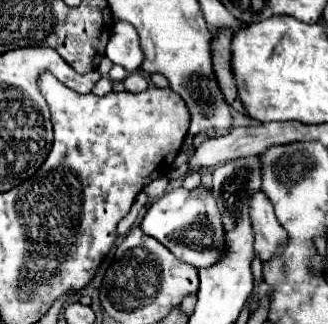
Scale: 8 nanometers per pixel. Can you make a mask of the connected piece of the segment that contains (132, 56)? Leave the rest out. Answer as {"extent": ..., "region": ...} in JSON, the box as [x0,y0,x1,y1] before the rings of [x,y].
{"extent":[105,22,143,72],"region":[[[129,22],[115,24],[105,54],[113,64],[123,66],[127,72],[135,72],[141,66],[143,52],[139,46],[139,36]]]}

